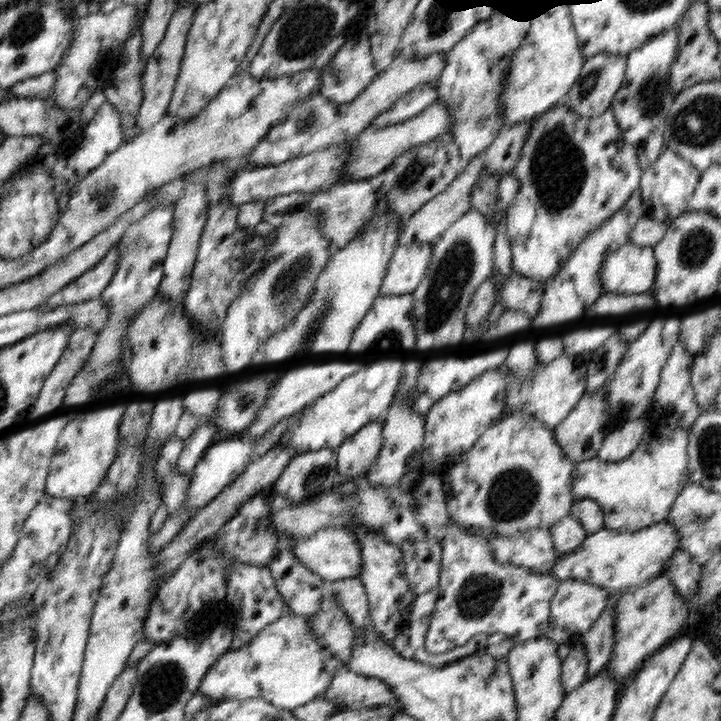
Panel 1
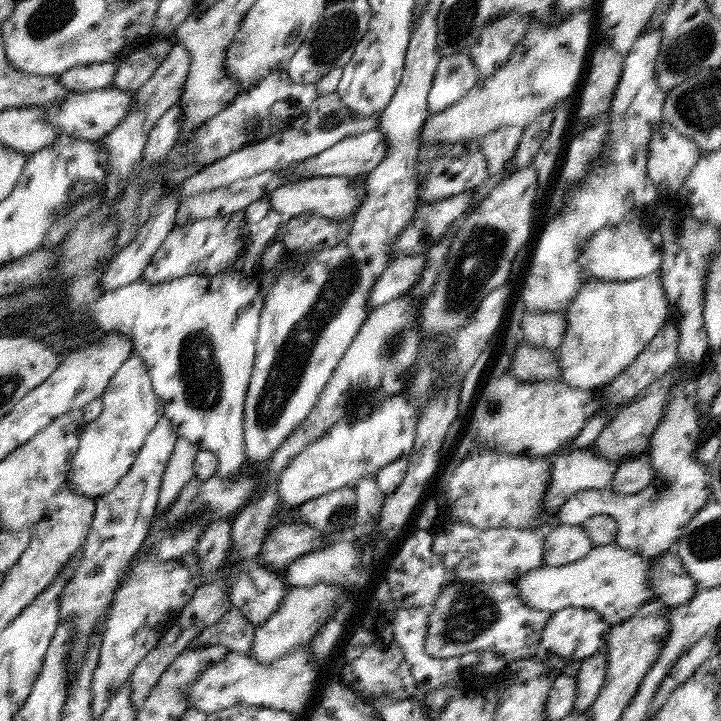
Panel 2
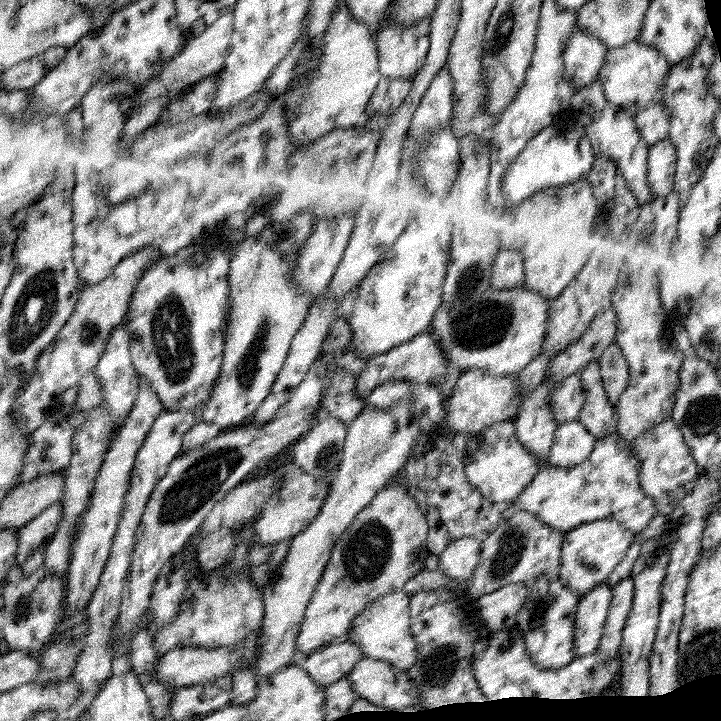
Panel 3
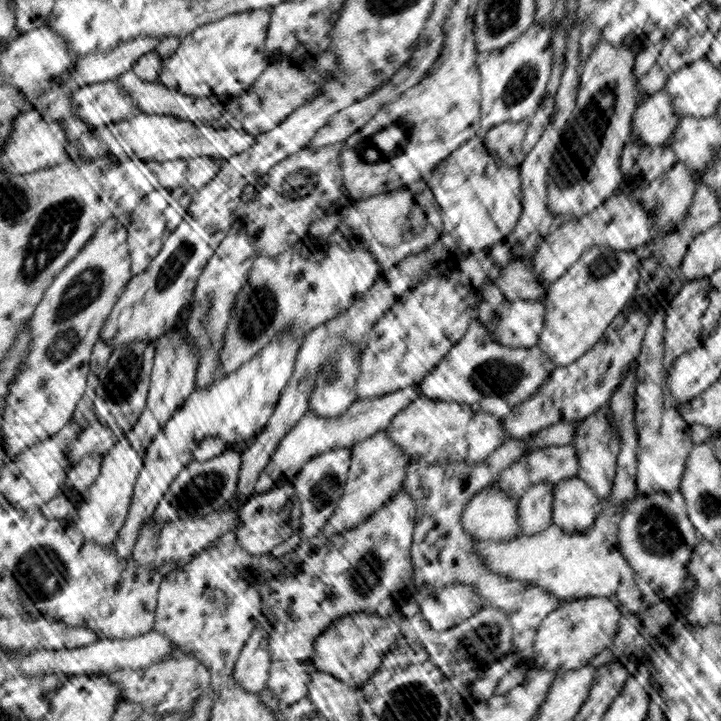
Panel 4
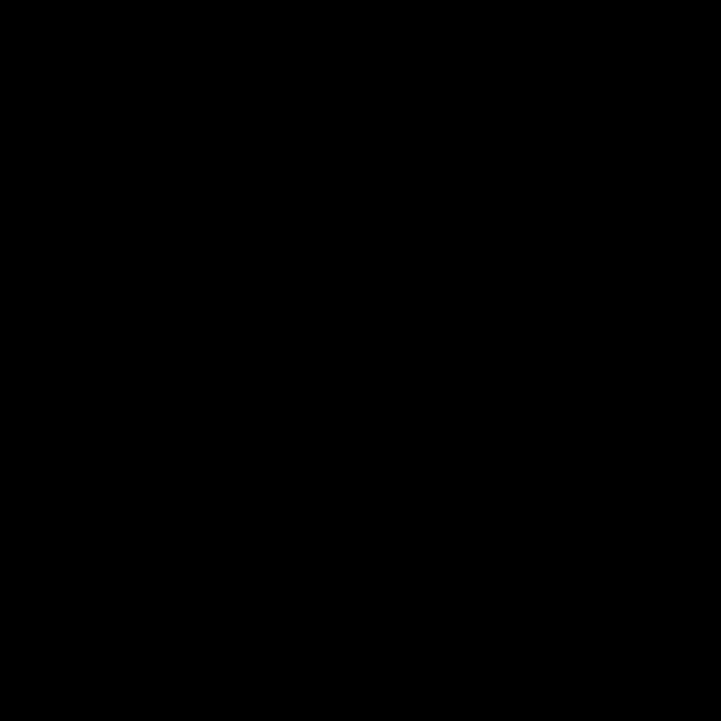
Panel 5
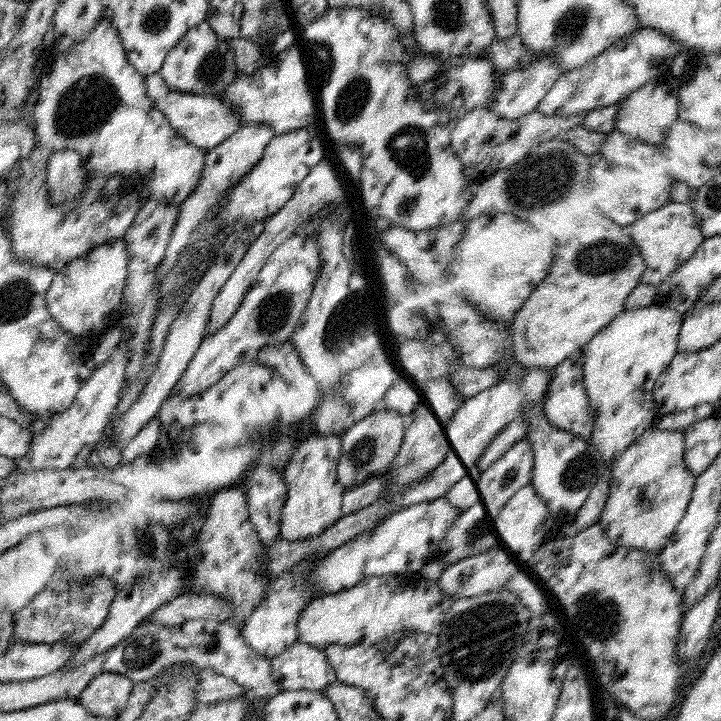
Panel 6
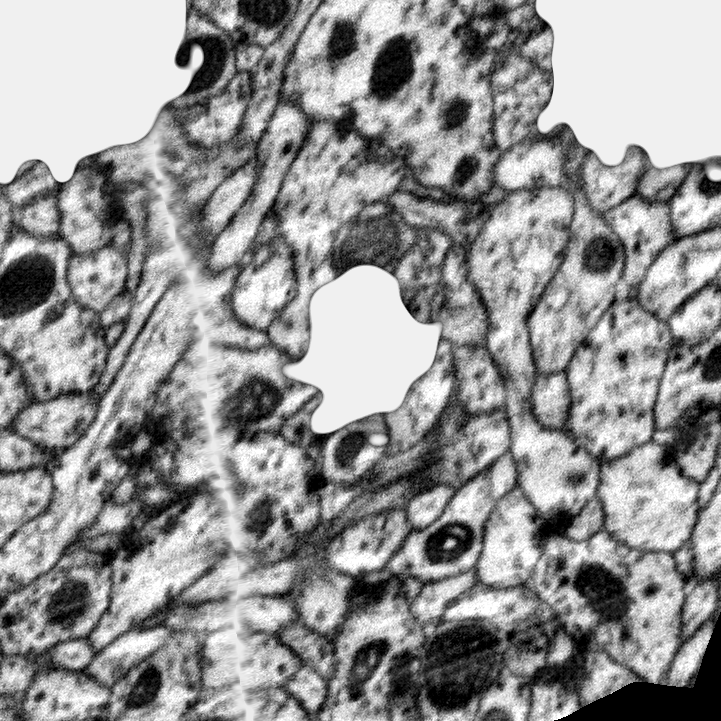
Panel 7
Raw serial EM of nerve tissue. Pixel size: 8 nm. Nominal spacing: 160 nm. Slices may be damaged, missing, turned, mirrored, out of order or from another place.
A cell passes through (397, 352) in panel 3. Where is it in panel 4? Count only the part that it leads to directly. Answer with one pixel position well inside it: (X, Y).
(311, 438)

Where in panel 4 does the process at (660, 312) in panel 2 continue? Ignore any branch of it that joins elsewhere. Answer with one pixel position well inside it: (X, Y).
(578, 311)

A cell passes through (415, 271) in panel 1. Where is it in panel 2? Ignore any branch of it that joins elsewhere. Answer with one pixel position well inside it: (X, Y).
(404, 272)

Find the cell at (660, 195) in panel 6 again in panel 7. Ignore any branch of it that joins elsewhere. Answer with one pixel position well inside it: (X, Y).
(611, 175)

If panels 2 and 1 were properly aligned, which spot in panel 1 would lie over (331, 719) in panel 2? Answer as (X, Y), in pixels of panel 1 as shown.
(346, 715)

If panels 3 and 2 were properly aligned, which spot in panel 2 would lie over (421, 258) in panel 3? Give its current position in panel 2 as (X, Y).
(462, 336)

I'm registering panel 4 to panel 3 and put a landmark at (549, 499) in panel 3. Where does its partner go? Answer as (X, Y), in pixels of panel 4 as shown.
(549, 567)

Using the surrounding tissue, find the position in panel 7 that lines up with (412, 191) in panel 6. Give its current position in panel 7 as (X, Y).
(463, 167)

